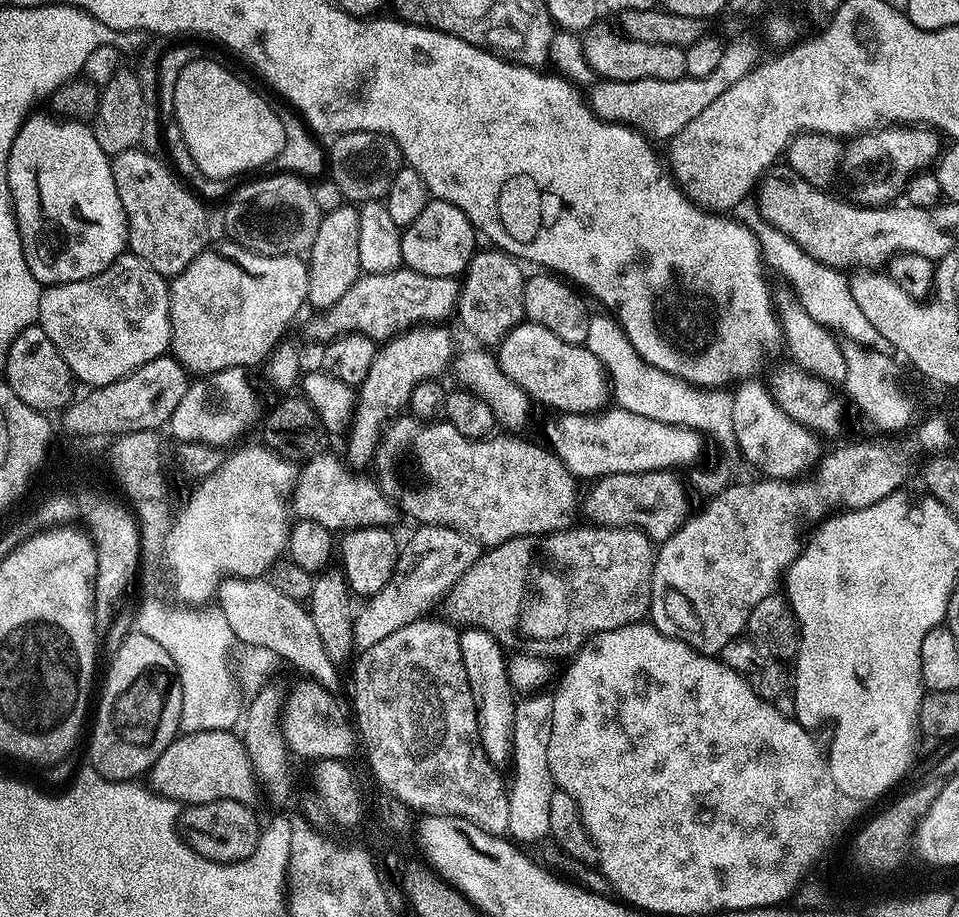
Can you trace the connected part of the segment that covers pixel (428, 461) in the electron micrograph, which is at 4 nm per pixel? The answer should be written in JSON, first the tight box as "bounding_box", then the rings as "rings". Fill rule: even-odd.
{"bounding_box":[374,414,578,546],"rings":[[[411,414],[401,415],[392,421],[388,426],[387,432],[384,433],[379,444],[376,445],[376,455],[374,457],[375,479],[381,488],[384,489],[385,496],[398,502],[401,509],[404,508],[417,521],[417,525],[437,524],[458,530],[466,534],[471,540],[475,540],[484,546],[495,546],[513,540],[519,536],[547,536],[550,532],[562,532],[566,528],[571,528],[577,523],[576,510],[578,514],[578,496],[576,500],[577,477],[568,471],[566,465],[556,456],[556,453],[549,450],[543,443],[531,444],[528,440],[515,440],[512,436],[493,435],[487,440],[468,440],[454,426],[447,422],[428,422],[416,419]]]}

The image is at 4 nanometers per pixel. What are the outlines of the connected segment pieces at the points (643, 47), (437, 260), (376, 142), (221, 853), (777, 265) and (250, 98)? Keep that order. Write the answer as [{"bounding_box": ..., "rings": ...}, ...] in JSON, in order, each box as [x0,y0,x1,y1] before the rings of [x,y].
[{"bounding_box":[582,22,686,82],"rings":[[[597,22],[591,24],[582,33],[584,58],[597,77],[605,80],[621,80],[622,82],[685,79],[686,58],[683,48],[638,42],[634,38],[625,36],[615,27],[613,28],[603,22]]]},{"bounding_box":[400,199,478,278],"rings":[[[429,199],[426,210],[414,218],[409,228],[403,229],[400,241],[404,249],[403,267],[412,268],[418,274],[426,274],[434,278],[447,276],[459,277],[468,269],[468,263],[478,251],[478,234],[472,223],[466,218],[458,206],[450,206],[450,202]]]},{"bounding_box":[326,132,402,205],"rings":[[[341,132],[331,144],[332,149],[329,147],[326,152],[326,168],[345,201],[362,205],[367,200],[383,200],[390,190],[390,182],[394,182],[394,174],[402,166],[400,148],[391,136],[380,132]]]},{"bounding_box":[178,800,262,864],"rings":[[[219,800],[205,804],[193,804],[181,811],[178,821],[180,838],[185,840],[198,854],[219,864],[233,864],[257,855],[262,843],[260,824],[253,809],[242,802]]]},{"bounding_box":[734,199,894,355],"rings":[[[751,199],[738,202],[734,210],[734,219],[754,233],[763,263],[768,268],[772,267],[789,284],[785,285],[800,303],[802,310],[806,310],[806,314],[814,318],[814,322],[820,323],[833,334],[839,334],[845,341],[853,340],[870,351],[877,351],[878,354],[893,355],[894,350],[890,346],[890,341],[884,335],[878,334],[878,330],[874,330],[873,324],[863,316],[858,302],[854,302],[849,277],[841,269],[827,268],[807,256],[789,236],[782,234],[780,230],[761,218],[759,209]]]},{"bounding_box":[172,60,286,181],"rings":[[[195,60],[178,74],[178,82],[172,91],[172,113],[180,127],[186,155],[194,158],[198,170],[209,180],[231,181],[232,176],[252,172],[263,164],[271,165],[278,154],[282,154],[286,142],[286,130],[282,130],[279,111],[275,107],[272,109],[246,81],[239,80],[226,65],[216,60]]]}]

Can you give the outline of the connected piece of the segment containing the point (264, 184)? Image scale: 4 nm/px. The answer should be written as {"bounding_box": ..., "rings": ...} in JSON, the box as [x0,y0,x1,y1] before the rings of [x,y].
{"bounding_box":[224,174,322,256],"rings":[[[295,174],[275,175],[268,176],[265,180],[252,180],[249,184],[242,185],[237,192],[235,189],[231,193],[227,201],[228,209],[224,212],[224,228],[228,231],[225,233],[233,244],[241,244],[243,248],[249,248],[251,252],[263,256],[300,256],[309,251],[314,238],[317,237],[322,213],[314,200],[313,189],[307,179]]]}

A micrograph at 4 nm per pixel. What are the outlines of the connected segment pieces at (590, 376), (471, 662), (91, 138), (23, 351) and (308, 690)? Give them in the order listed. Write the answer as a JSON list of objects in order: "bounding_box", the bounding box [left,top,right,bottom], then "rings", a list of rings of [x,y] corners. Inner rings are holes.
[{"bounding_box":[498,323,610,413],"rings":[[[522,323],[498,346],[500,369],[533,401],[557,408],[557,413],[598,412],[609,403],[610,381],[602,362],[582,344],[562,342],[546,326]]]},{"bounding_box":[460,627,518,770],"rings":[[[465,627],[460,632],[460,645],[462,666],[466,666],[470,690],[473,691],[478,722],[476,732],[480,735],[484,756],[497,770],[507,769],[512,759],[512,735],[518,696],[508,676],[509,661],[506,659],[505,649],[489,632],[484,632],[481,628]]]},{"bounding_box":[8,115,128,286],"rings":[[[29,115],[24,125],[18,130],[18,134],[14,138],[14,146],[10,146],[10,158],[8,159],[8,189],[12,195],[12,206],[16,214],[18,234],[22,238],[22,250],[26,254],[26,266],[30,266],[30,274],[34,274],[34,278],[38,278],[38,282],[42,286],[94,278],[98,274],[102,274],[102,270],[110,267],[119,256],[125,255],[128,248],[128,219],[122,210],[122,198],[118,198],[118,186],[114,186],[112,161],[104,153],[102,146],[98,146],[95,131],[87,123],[53,118],[51,115],[48,115],[49,117],[36,115]]]},{"bounding_box":[6,326,74,414],"rings":[[[38,326],[22,330],[22,334],[14,338],[8,351],[6,371],[6,379],[14,394],[18,394],[18,398],[22,398],[22,402],[26,402],[26,406],[30,406],[35,412],[52,414],[55,408],[67,408],[74,399],[72,372],[66,366],[54,342],[50,342],[50,338],[46,338],[46,334]]]},{"bounding_box":[282,678,358,758],"rings":[[[300,678],[282,704],[282,727],[284,741],[291,751],[324,752],[328,758],[348,758],[352,750],[358,746],[358,738],[349,713],[335,700],[333,689],[323,688],[319,681],[311,678]]]}]

